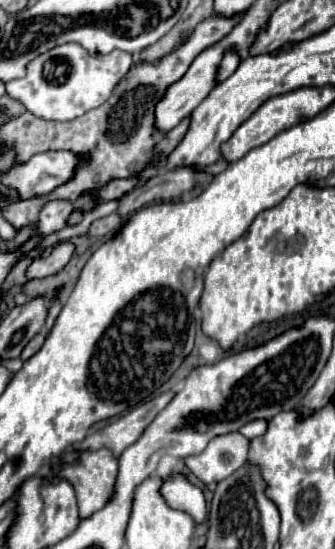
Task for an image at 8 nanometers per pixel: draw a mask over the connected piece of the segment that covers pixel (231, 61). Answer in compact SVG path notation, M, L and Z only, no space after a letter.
M226 53L224 55L224 61L222 61L222 67L220 67L218 81L224 81L224 77L230 77L236 71L238 63L240 63L240 59L236 57L236 53Z

